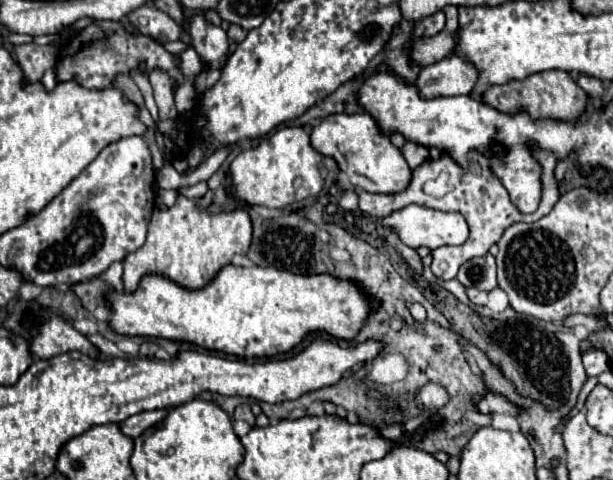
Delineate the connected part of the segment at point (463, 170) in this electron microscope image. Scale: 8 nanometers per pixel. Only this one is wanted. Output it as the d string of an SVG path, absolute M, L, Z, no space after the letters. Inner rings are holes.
M492 145L490 149L490 155L486 153L480 153L480 151L472 151L468 153L468 163L466 165L460 165L446 149L440 151L440 157L438 159L428 159L424 161L424 165L418 165L416 169L412 169L412 179L408 183L408 189L400 191L400 193L394 193L394 195L384 195L384 193L368 193L368 191L362 191L358 189L358 199L360 199L360 211L364 213L370 213L374 217L384 217L388 213L392 213L394 209L402 209L406 205L424 205L424 207L430 207L430 209L438 209L438 211L448 211L448 213L460 213L466 221L468 221L468 241L464 241L464 245L446 245L446 247L440 247L440 249L434 249L432 251L432 273L438 277L438 279L454 279L460 265L466 263L468 259L472 257L478 257L478 255L484 255L488 253L488 249L498 243L498 239L502 237L504 229L508 229L510 225L518 223L518 221L524 221L524 223L532 223L532 221L538 221L540 217L548 215L550 209L554 207L554 203L558 201L560 193L558 193L558 179L554 177L554 169L556 169L556 157L552 157L552 153L544 153L544 149L536 149L536 161L540 161L540 167L542 167L542 199L540 199L540 205L534 213L530 215L524 215L516 209L516 205L512 205L510 197L508 197L508 191L504 189L504 185L500 183L500 179L496 177L496 173L492 171L492 165L500 165L500 161L504 159L504 147L502 145ZM446 171L450 175L448 183L450 183L450 191L444 195L444 197L432 197L432 195L426 195L424 193L424 183L440 177L440 173Z

